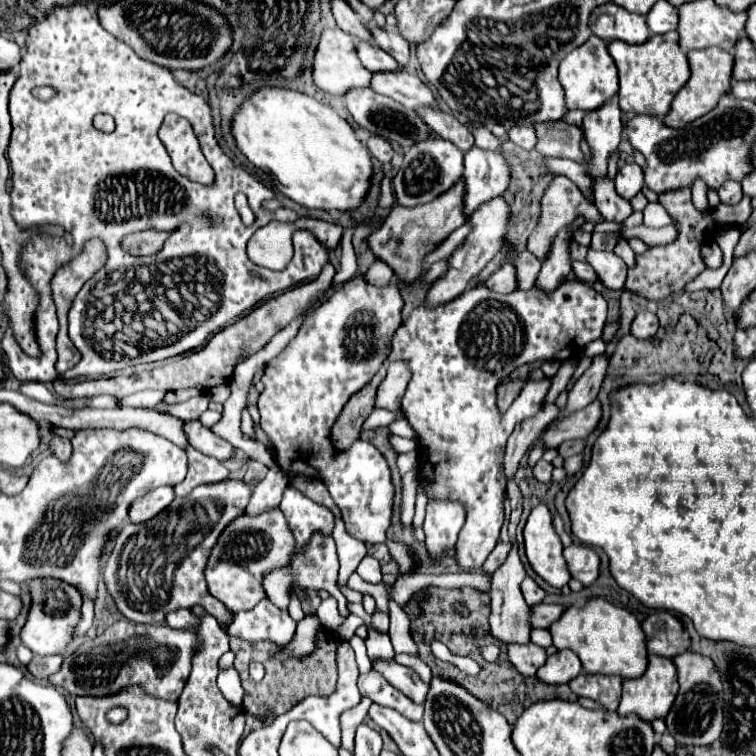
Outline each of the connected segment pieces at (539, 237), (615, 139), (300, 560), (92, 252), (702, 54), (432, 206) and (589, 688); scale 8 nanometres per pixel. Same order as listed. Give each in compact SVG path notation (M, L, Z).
M557 175L557 177L549 183L549 187L547 187L547 191L545 191L545 195L543 195L543 201L541 201L541 221L539 221L537 229L533 231L533 235L529 237L527 249L529 249L539 261L543 261L543 259L547 257L547 251L551 251L551 239L555 239L557 231L559 231L563 225L573 223L577 217L585 217L585 219L591 221L591 223L603 223L603 221L605 221L605 219L599 215L597 207L593 207L593 205L581 195L581 191L577 189L577 185L575 185L569 177Z
M617 95L615 99L611 99L611 103L603 103L599 111L589 111L583 119L583 129L587 143L593 151L593 159L587 173L589 177L603 177L607 175L607 157L611 151L617 149L623 131Z
M314 532L311 540L306 547L292 555L289 567L283 567L267 573L263 577L263 587L267 591L267 597L279 607L279 609L289 609L290 593L300 589L307 591L309 589L326 589L338 601L338 609L343 617L350 615L347 610L347 600L337 587L339 570L339 559L336 545L333 538L329 535L323 535L320 532Z
M93 239L85 245L83 253L77 255L67 265L63 265L51 281L59 321L59 333L57 333L57 339L59 339L57 351L59 353L69 353L69 345L73 345L67 335L67 313L71 309L71 303L73 303L77 291L83 287L83 283L87 279L91 279L93 273L105 265L105 259L107 259L105 245L99 239Z
M711 47L711 49L701 49L701 51L689 51L687 57L689 57L689 65L691 65L691 79L675 95L671 111L663 117L663 121L675 129L681 129L687 123L707 115L719 103L719 99L731 91L731 67L735 63L731 53Z
M463 179L451 187L451 191L445 191L439 195L439 199L433 199L431 203L419 205L419 207L401 207L395 205L389 213L389 219L367 237L367 247L373 251L373 255L393 267L397 277L401 277L405 283L411 283L423 275L423 257L437 247L439 241L443 241L451 231L465 225L463 215Z
M581 673L569 681L569 687L579 697L589 697L601 703L607 711L617 711L621 699L621 683L623 679L617 675L589 675Z

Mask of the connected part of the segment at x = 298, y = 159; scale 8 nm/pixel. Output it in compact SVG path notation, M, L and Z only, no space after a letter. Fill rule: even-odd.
M265 85L241 103L231 121L231 135L237 149L249 159L249 163L271 175L285 197L307 209L351 211L357 209L367 195L371 179L371 157L367 147L363 147L343 117L339 117L329 105L319 103L315 97L287 87Z

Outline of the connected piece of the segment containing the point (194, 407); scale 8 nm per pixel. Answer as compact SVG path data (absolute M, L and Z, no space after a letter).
M199 395L199 397L193 397L189 401L173 403L173 405L161 401L153 409L155 411L167 411L167 415L179 415L179 419L197 419L207 409L207 403L209 403L209 397Z

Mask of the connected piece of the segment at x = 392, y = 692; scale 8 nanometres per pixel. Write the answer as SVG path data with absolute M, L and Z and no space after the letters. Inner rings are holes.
M373 669L369 673L359 675L359 691L363 697L369 697L373 703L391 707L411 721L423 719L423 705L417 705L411 699L407 699L399 689L391 687L387 679L383 679L383 675L379 675Z

